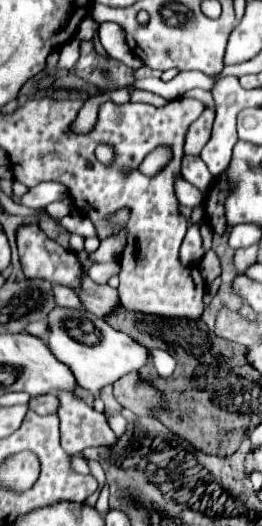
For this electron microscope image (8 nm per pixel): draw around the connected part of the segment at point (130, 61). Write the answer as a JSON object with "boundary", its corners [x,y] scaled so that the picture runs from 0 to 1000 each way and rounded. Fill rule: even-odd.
{"boundary":[[[424,42],[385,46],[378,49],[378,76],[385,76],[385,87],[401,91],[401,99],[424,110],[469,118],[500,133],[531,133],[531,129],[553,125],[546,118],[531,118],[523,103],[508,103],[492,95],[492,84],[477,80],[477,57],[462,57],[462,49],[424,46]]]}

